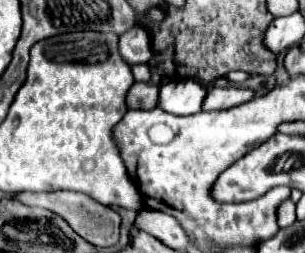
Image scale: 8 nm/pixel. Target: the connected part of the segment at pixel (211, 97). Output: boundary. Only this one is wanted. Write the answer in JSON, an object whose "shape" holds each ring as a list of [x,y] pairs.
{"shape":[[[212,88],[202,102],[202,110],[228,110],[232,106],[248,102],[250,98],[254,98],[254,92],[246,88]]]}

